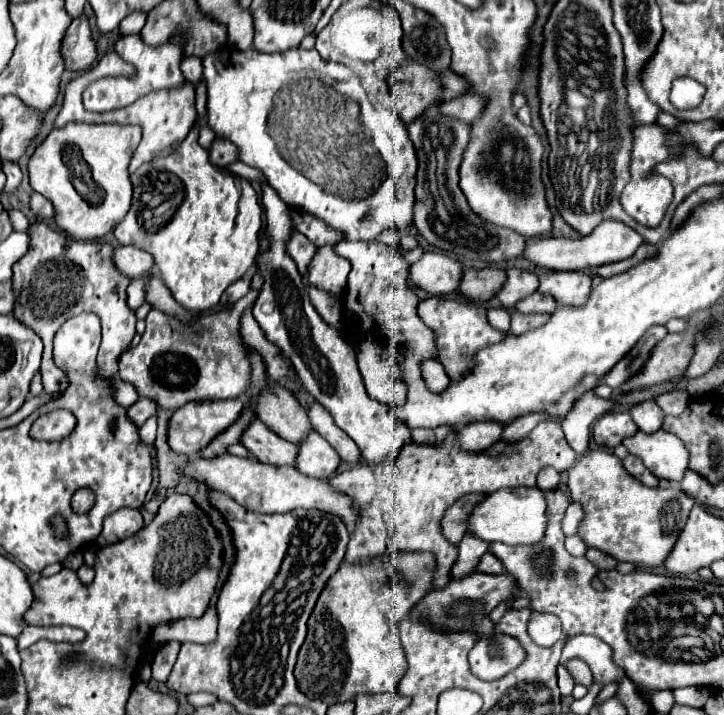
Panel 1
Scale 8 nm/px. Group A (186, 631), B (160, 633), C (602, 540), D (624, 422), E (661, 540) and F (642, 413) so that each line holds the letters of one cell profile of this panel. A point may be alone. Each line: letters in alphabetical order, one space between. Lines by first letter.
A B
C E
D
F

